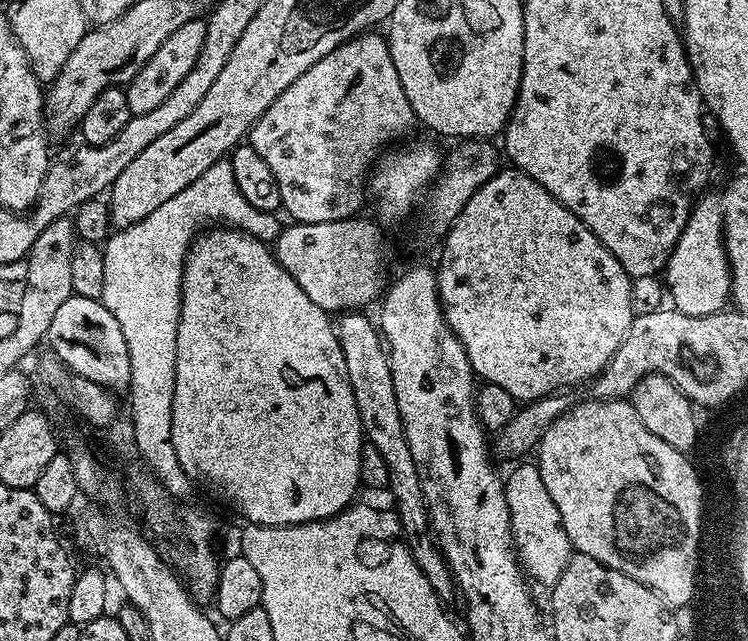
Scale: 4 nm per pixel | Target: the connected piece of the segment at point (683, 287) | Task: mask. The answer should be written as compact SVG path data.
M701 195L693 203L686 226L662 273L663 287L671 307L691 316L725 311L732 295L732 271L724 249L724 211L720 205L721 197L708 195Z

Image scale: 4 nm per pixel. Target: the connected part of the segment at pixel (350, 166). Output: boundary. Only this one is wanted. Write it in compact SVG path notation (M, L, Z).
M376 34L353 36L330 50L326 58L318 58L306 74L294 78L294 82L270 102L262 118L254 122L247 134L247 143L258 150L258 155L274 173L283 211L288 211L295 223L338 222L355 217L364 204L364 192L366 196L369 191L370 173L378 157L393 142L411 137L412 127L417 127L406 90L402 90L402 82L398 82L398 70L394 70L387 39L383 35L372 35Z

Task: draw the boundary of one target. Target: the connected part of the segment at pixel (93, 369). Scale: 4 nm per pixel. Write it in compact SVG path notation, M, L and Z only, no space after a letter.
M72 295L62 302L62 306L54 314L54 322L50 322L50 330L46 337L52 343L51 351L63 362L69 373L90 378L90 382L98 382L98 386L113 390L127 389L130 382L130 350L126 350L126 338L122 338L122 326L118 326L118 318L110 314L110 310L100 300L82 298Z

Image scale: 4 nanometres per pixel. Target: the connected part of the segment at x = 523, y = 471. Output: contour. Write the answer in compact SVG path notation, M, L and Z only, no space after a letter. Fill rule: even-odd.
M520 462L513 468L516 469L506 476L504 494L506 506L510 510L512 538L516 542L519 559L529 577L537 576L540 580L554 582L560 577L562 570L566 570L574 555L572 543L568 541L566 530L560 524L554 498L550 498L550 494L546 494L546 486L542 486L542 474L536 469L535 463Z

